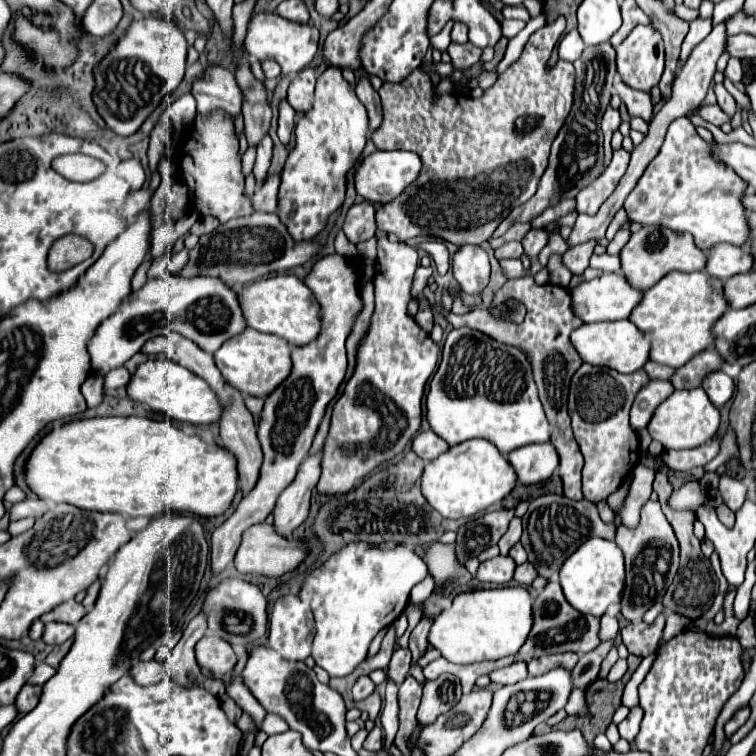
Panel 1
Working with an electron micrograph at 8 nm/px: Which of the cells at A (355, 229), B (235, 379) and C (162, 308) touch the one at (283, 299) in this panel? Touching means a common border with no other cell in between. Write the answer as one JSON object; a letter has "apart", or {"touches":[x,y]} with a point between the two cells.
{"A":"apart","B":{"touches":[271,333]},"C":{"touches":[241,307]}}

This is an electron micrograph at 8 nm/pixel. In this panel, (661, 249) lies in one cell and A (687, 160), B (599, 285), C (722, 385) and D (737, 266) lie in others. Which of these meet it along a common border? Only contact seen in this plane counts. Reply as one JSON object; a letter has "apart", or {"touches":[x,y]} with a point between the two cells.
{"A":{"touches":[680,232]},"B":{"touches":[630,283]},"C":"apart","D":{"touches":[705,262]}}

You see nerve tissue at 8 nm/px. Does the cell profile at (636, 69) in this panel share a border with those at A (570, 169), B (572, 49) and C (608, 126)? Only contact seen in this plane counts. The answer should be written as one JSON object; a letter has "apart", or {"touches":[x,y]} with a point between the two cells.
{"A":{"touches":[615,60]},"B":"apart","C":"apart"}

